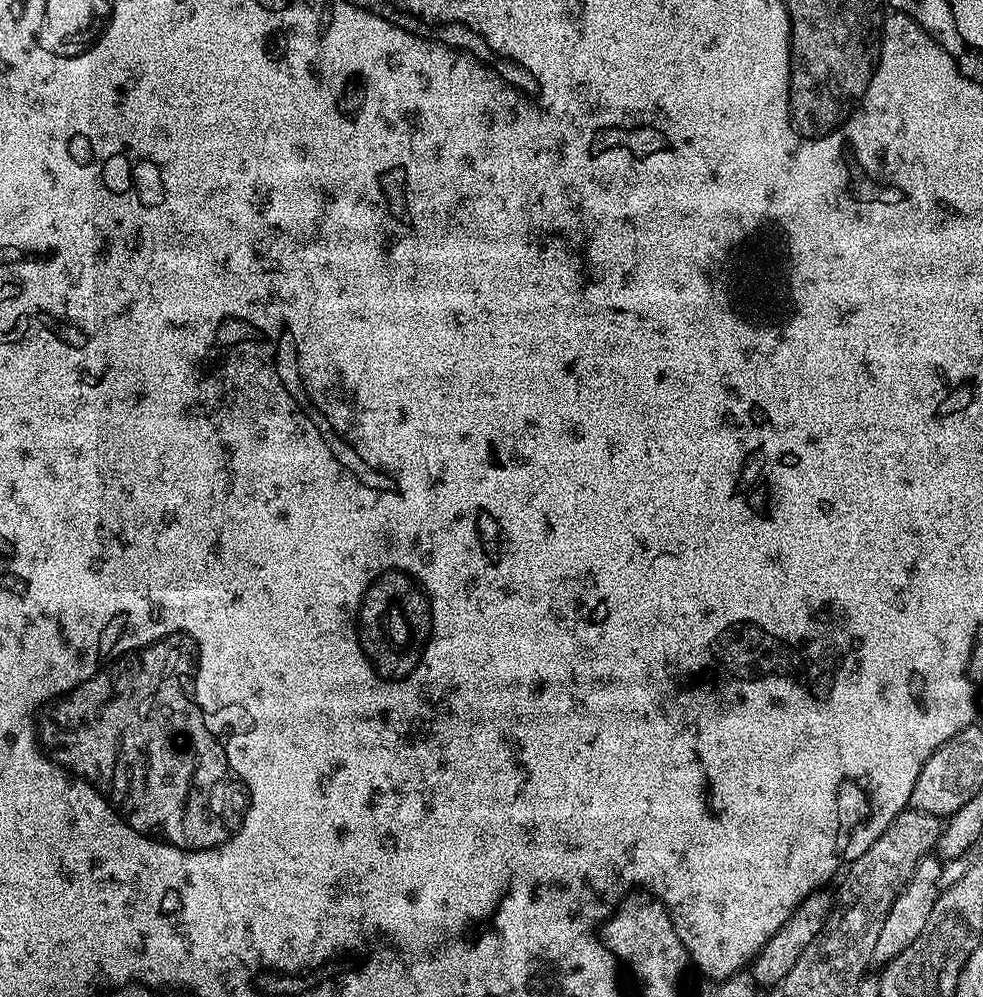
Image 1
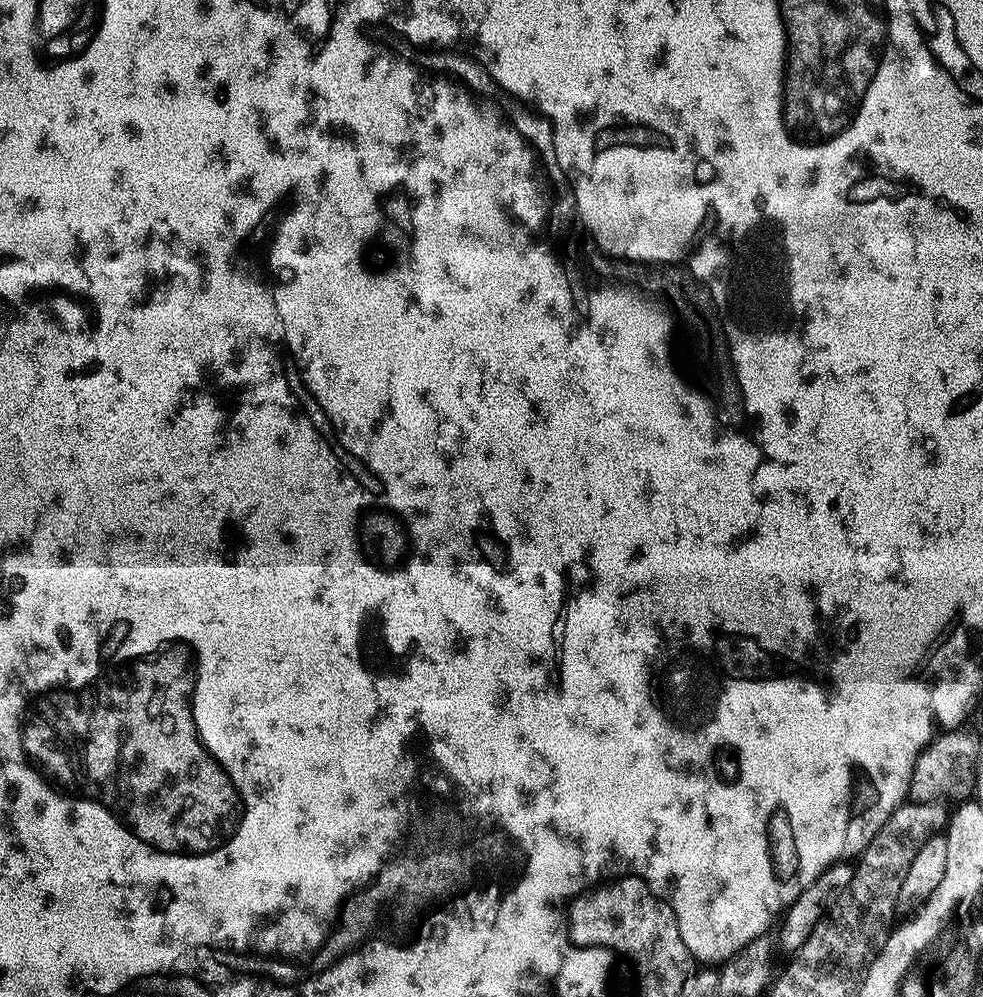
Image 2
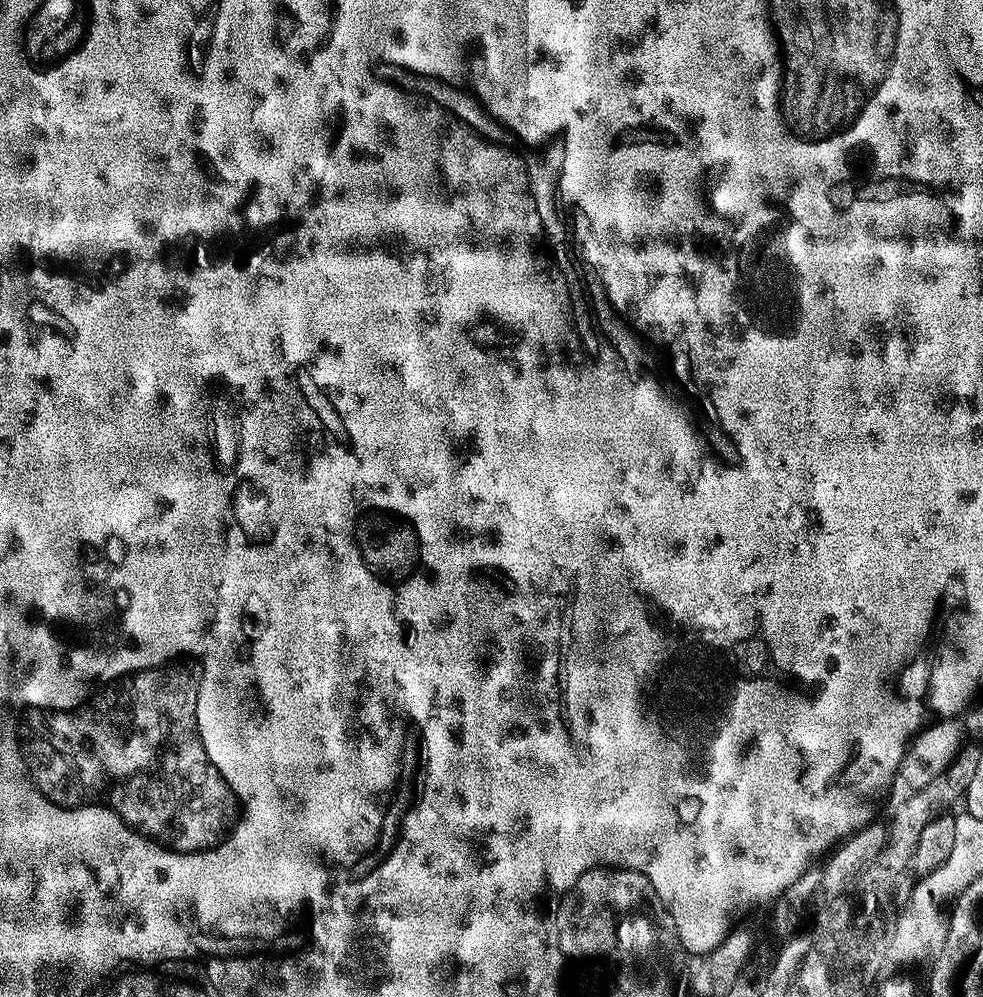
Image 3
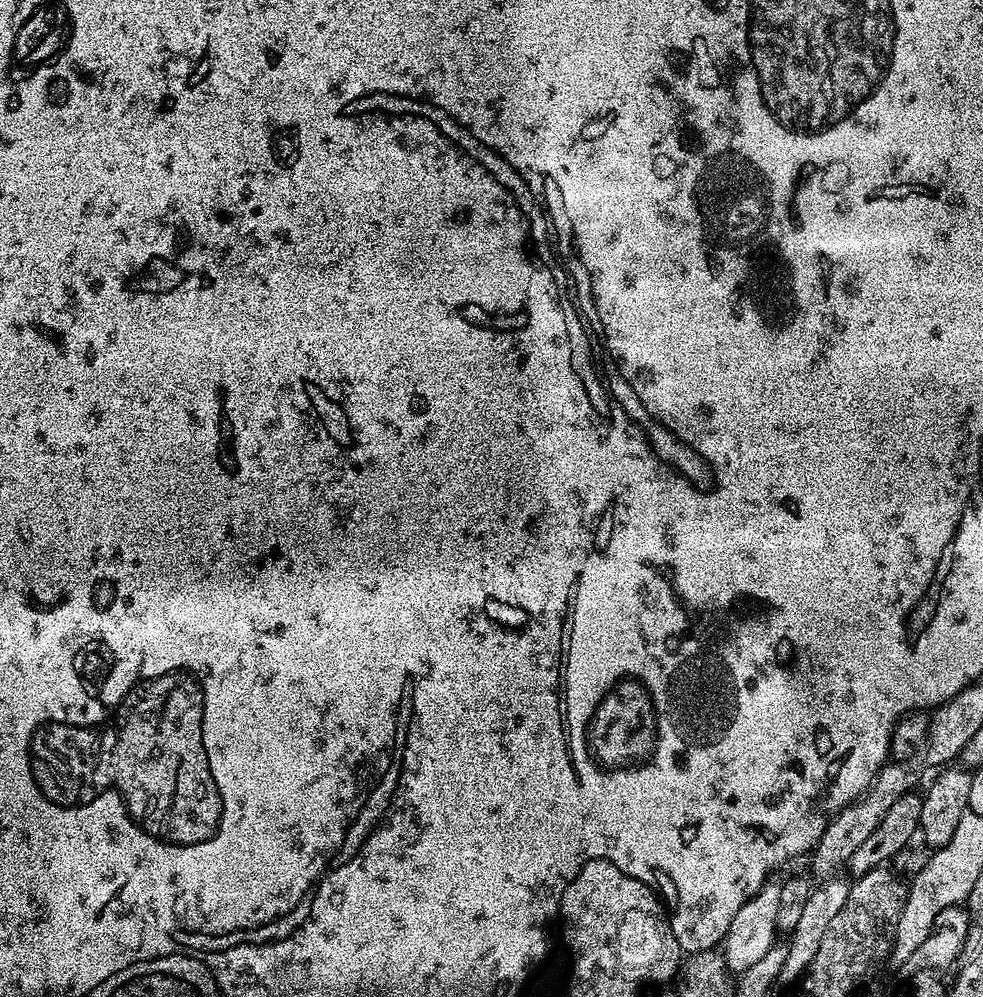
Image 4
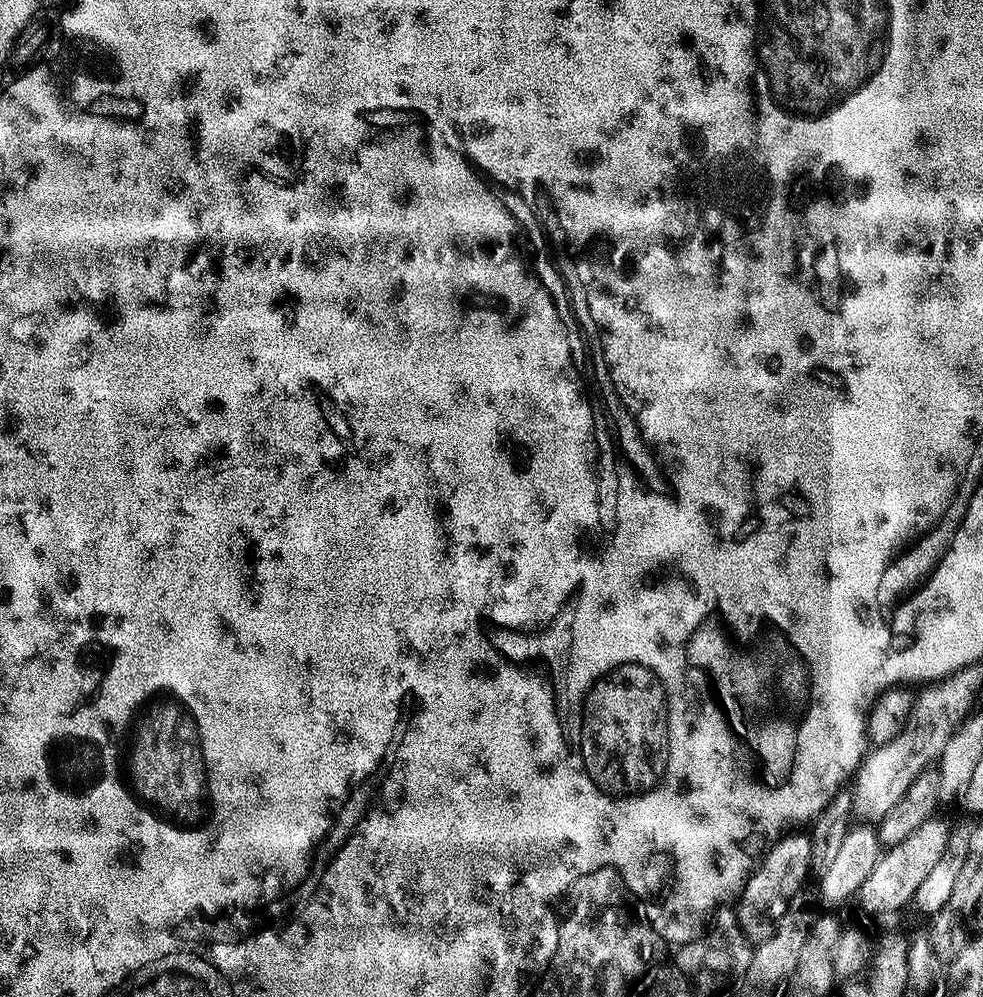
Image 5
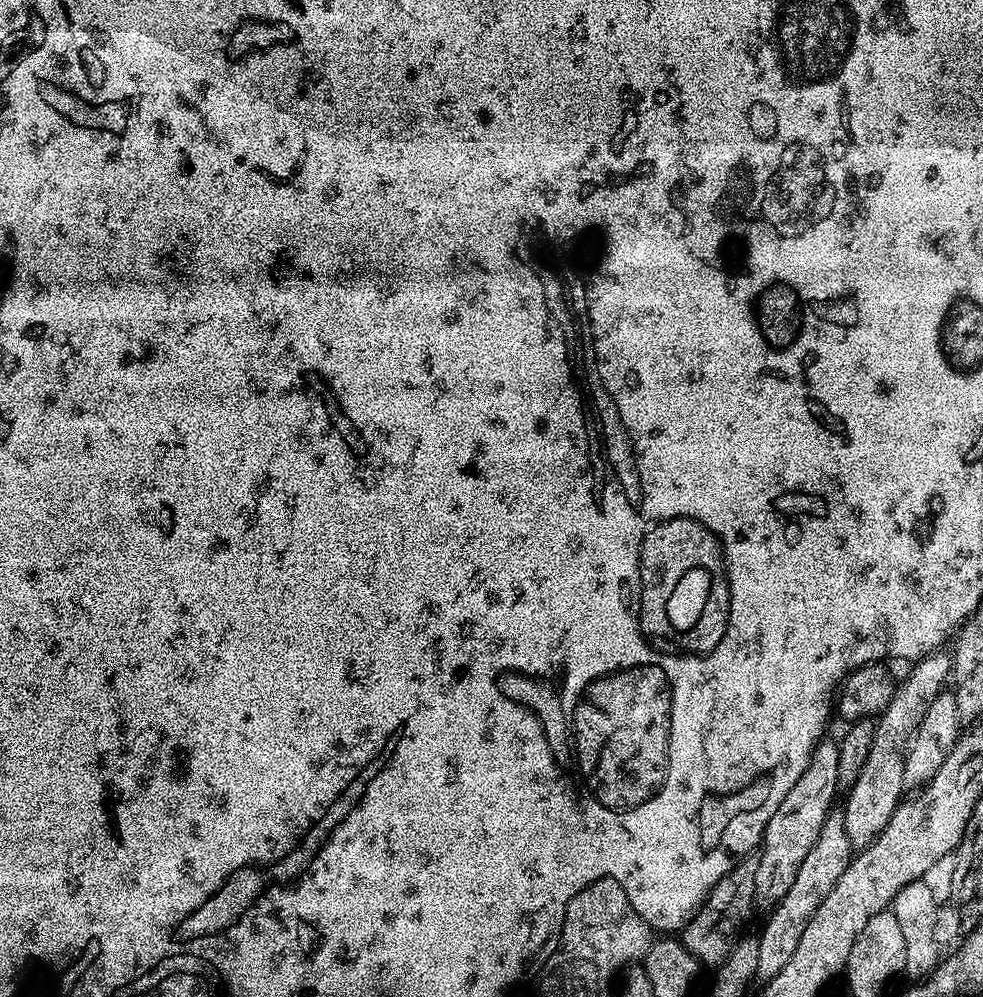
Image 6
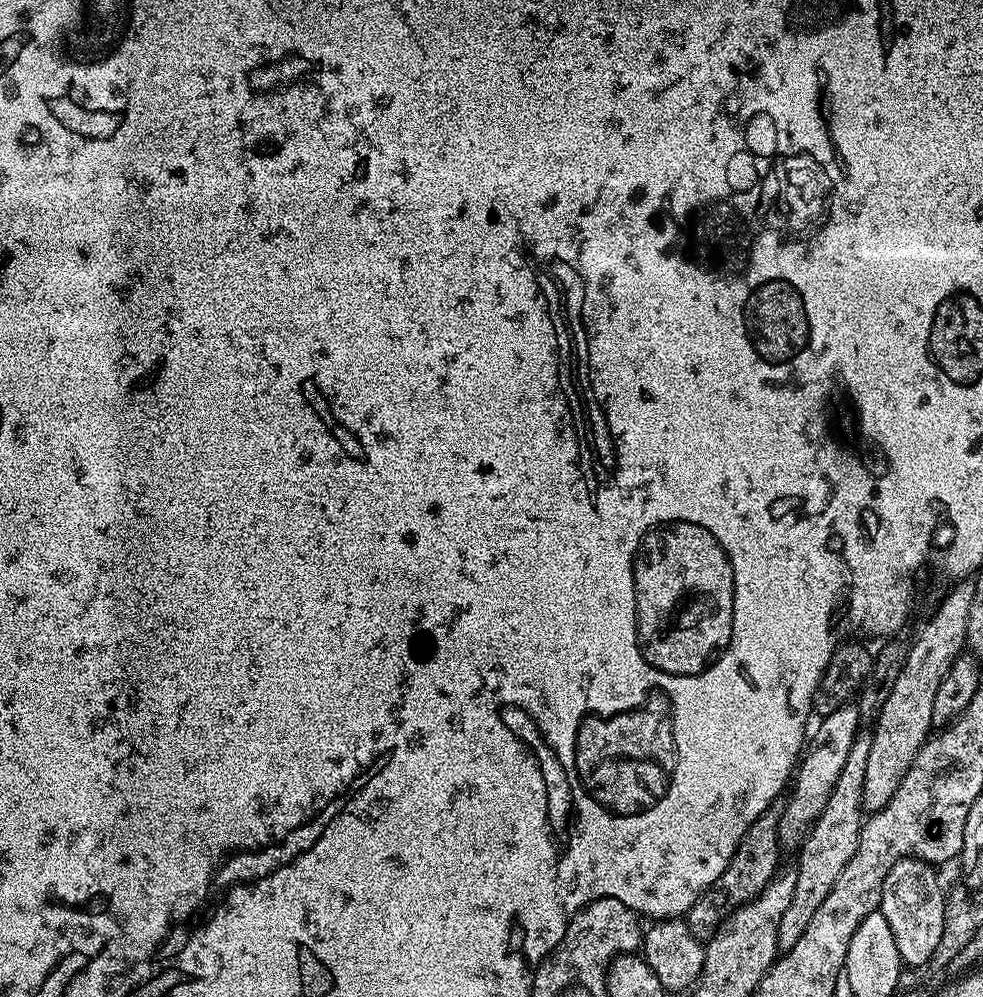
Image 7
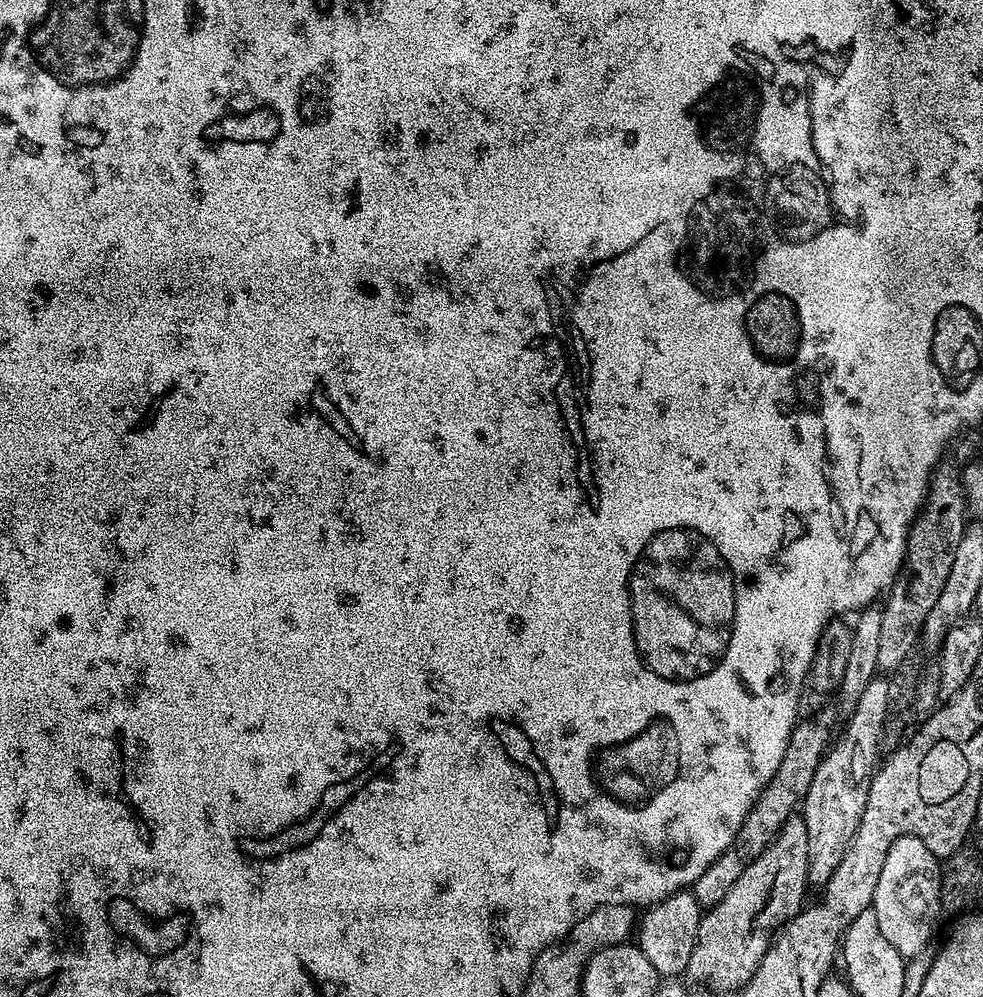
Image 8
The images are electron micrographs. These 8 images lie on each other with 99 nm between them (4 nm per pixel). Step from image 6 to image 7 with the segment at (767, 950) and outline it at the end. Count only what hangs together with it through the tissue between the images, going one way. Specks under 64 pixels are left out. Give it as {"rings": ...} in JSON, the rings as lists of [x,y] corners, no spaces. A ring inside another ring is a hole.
{"rings":[[[871,731],[857,732],[854,746],[850,746],[850,754],[846,758],[846,766],[842,766],[842,774],[838,782],[834,782],[834,790],[830,790],[830,802],[826,802],[826,810],[822,810],[808,831],[808,839],[798,849],[800,861],[794,865],[794,898],[790,898],[790,906],[778,924],[778,949],[781,953],[792,949],[798,938],[806,934],[810,918],[814,918],[818,906],[826,902],[830,890],[834,890],[834,882],[838,882],[838,874],[846,870],[846,862],[850,862],[850,858],[854,858],[854,850],[858,850],[862,821],[866,816],[862,786],[866,782],[866,762],[870,759],[871,745]]]}

